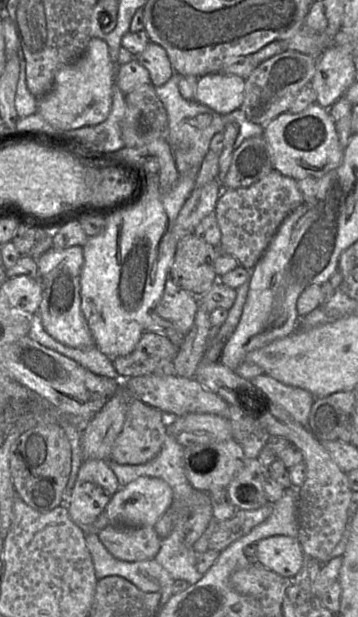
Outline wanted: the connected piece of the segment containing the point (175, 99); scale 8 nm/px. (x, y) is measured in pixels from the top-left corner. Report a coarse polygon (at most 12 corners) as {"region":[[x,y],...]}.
{"region":[[174,73],[155,92],[168,115],[169,131],[183,119],[212,113],[180,94]]}

